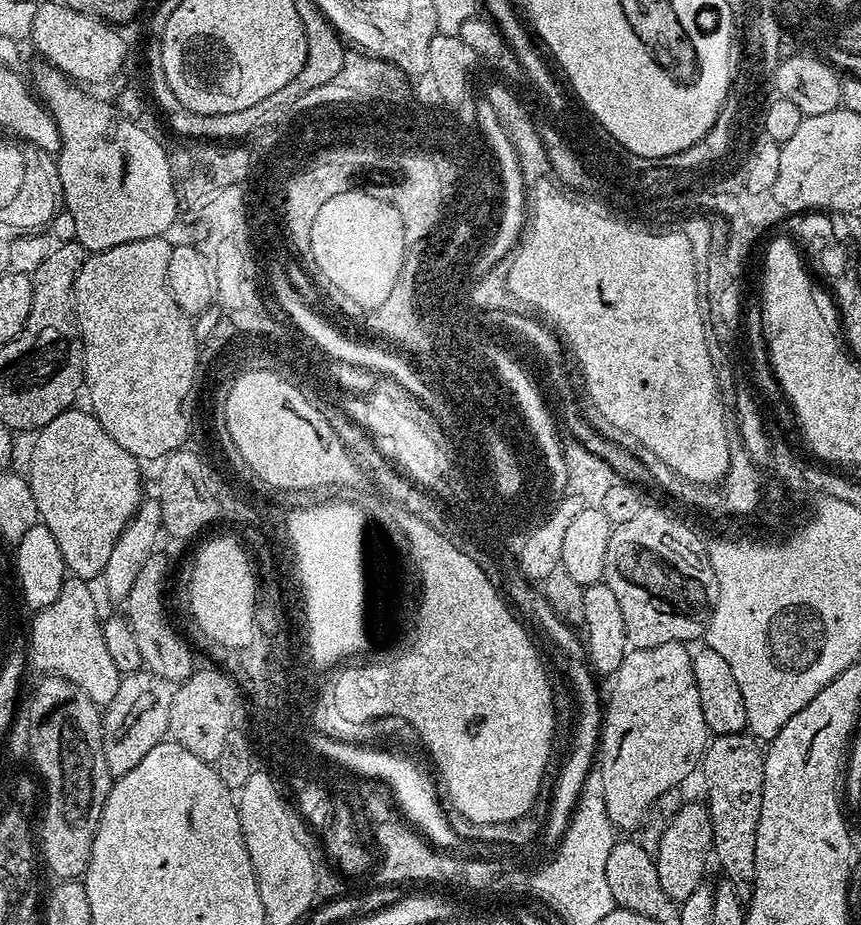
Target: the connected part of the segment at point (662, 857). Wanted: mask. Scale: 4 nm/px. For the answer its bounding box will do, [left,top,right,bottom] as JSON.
[654,802,712,902]

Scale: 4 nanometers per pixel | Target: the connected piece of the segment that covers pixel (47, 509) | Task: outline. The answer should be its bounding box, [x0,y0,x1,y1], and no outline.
[26,406,141,582]

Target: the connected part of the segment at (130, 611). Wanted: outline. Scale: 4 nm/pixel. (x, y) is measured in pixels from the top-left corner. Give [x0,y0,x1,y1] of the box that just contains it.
[124,552,196,684]

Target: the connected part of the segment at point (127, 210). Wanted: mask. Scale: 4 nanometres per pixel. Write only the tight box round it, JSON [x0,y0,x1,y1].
[34,62,178,253]

